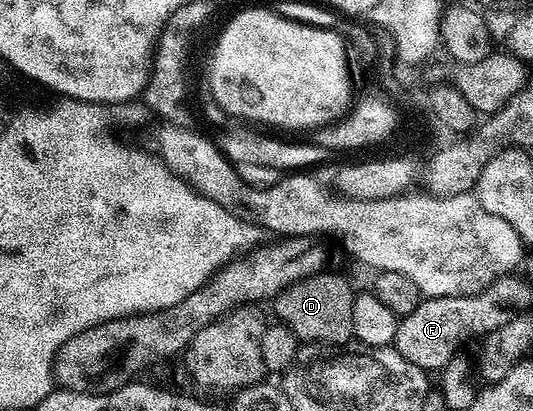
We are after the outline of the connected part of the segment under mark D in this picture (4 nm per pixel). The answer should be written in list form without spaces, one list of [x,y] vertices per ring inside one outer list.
[[[317,273],[300,279],[285,287],[275,296],[276,316],[279,322],[289,327],[297,340],[304,343],[344,343],[353,338],[354,301],[357,292],[340,275]]]

